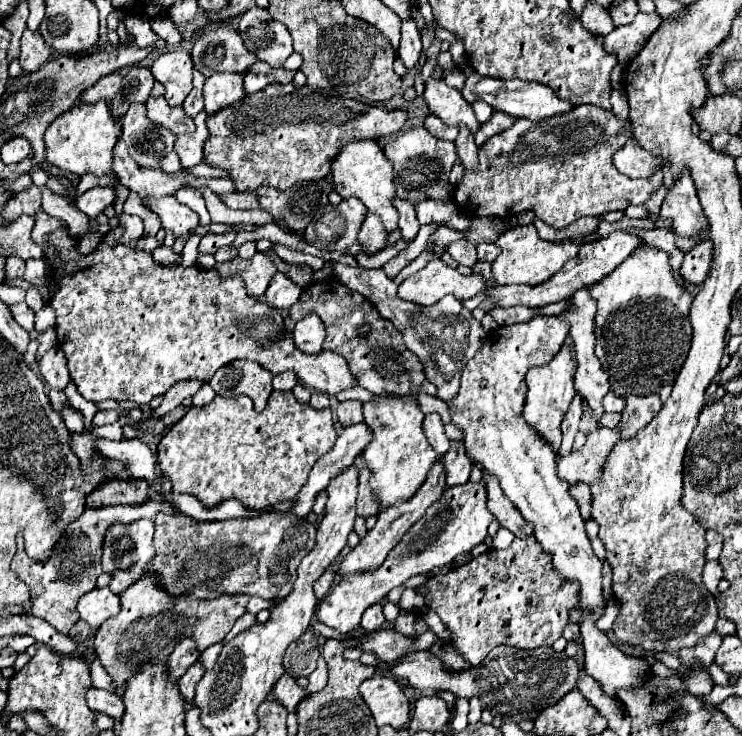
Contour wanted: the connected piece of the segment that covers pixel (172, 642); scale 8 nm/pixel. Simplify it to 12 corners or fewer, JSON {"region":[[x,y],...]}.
{"region":[[154,576],[122,590],[94,650],[122,688],[166,662],[180,638],[200,652],[246,612],[244,594],[172,598]]}

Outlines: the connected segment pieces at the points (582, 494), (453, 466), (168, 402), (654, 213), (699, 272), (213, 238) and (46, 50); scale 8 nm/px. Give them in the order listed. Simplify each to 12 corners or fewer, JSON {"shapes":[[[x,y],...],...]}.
{"shapes":[[[584,483],[570,486],[582,518],[590,518],[590,487]],[[452,442],[442,456],[446,484],[468,482],[472,462],[462,442]],[[204,381],[177,382],[166,392],[161,405],[148,420],[154,420],[194,396]],[[664,184],[644,202],[648,218],[658,218],[666,188]],[[712,242],[684,254],[680,274],[700,286],[712,264]],[[238,230],[208,234],[202,238],[200,252],[216,252],[234,242]],[[24,30],[20,66],[36,70],[50,58],[38,30]]]}

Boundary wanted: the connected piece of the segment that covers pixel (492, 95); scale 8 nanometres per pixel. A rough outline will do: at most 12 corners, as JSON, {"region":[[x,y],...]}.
{"region":[[472,72],[462,96],[512,118],[540,120],[572,104],[548,86]]}

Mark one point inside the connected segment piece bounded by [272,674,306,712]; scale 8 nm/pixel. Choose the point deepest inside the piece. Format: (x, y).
(288, 693)

